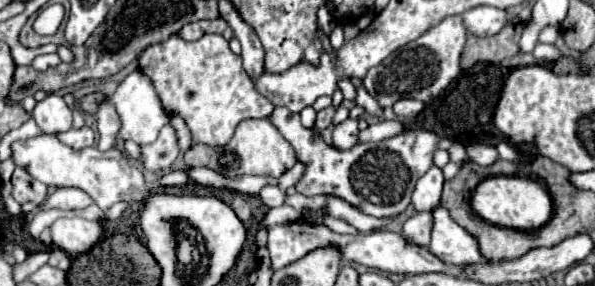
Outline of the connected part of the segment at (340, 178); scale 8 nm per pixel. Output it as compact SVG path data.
M273 108L269 120L295 148L297 160L305 166L301 180L295 184L299 194L339 196L357 206L363 214L375 218L397 216L409 206L415 182L433 166L433 152L439 142L439 136L433 132L407 130L381 142L361 142L351 150L339 150L329 146L315 128L305 128L299 122L299 114L289 112L287 108Z

